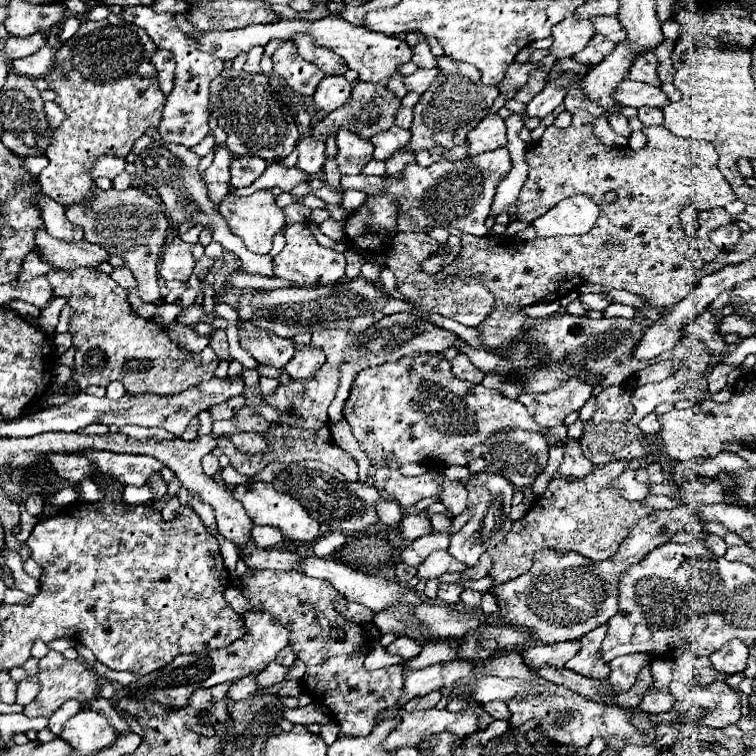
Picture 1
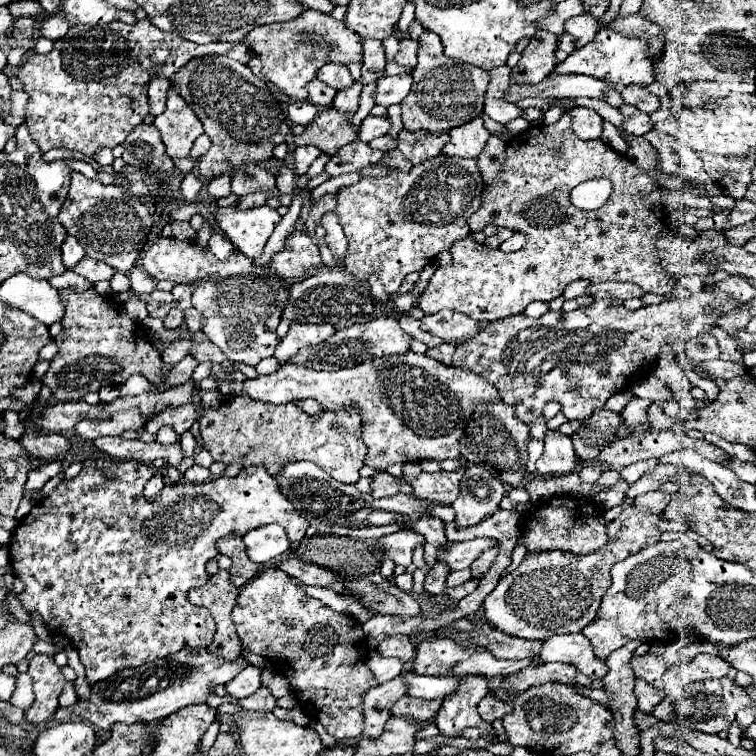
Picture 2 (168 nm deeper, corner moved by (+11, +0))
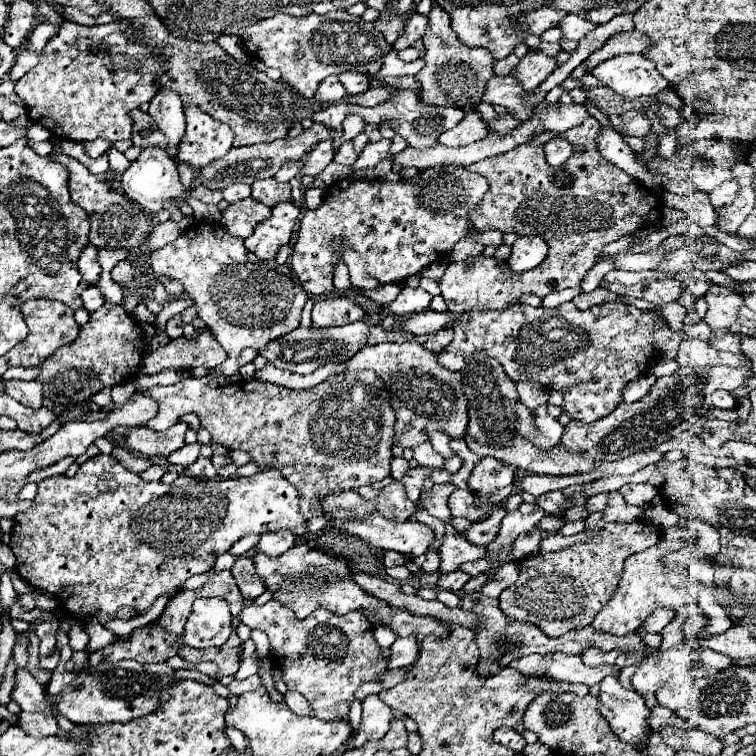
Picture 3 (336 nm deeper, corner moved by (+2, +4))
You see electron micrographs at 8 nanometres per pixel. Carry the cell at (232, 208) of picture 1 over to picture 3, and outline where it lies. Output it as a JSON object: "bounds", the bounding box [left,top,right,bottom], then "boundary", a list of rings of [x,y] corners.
{"bounds":[244,203,300,259],"boundary":[[[278,203],[272,209],[272,217],[260,223],[254,233],[244,239],[246,249],[260,259],[274,259],[282,245],[290,241],[292,227],[296,225],[300,209],[292,203]]]}

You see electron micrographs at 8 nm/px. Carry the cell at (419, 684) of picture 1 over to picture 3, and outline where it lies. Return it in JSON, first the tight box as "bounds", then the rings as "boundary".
{"bounds":[346,695,390,751],"boundary":[[[378,695],[366,697],[362,701],[362,707],[364,707],[362,723],[360,723],[358,731],[346,743],[346,751],[356,749],[356,747],[364,745],[366,741],[382,739],[390,727],[390,707]]]}

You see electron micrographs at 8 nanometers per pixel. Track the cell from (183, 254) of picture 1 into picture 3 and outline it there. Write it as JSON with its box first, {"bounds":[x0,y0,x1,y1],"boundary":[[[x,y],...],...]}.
{"bounds":[150,223,308,387],"boundary":[[[194,223],[182,237],[178,237],[174,243],[168,243],[164,249],[158,249],[150,255],[150,265],[156,275],[174,277],[182,283],[184,291],[190,293],[198,307],[198,315],[210,325],[214,337],[228,353],[228,358],[215,370],[217,378],[210,378],[209,385],[212,387],[223,386],[224,375],[232,376],[232,373],[239,371],[238,353],[246,348],[253,348],[256,351],[264,349],[268,341],[282,337],[290,331],[294,331],[300,325],[302,307],[308,301],[306,291],[298,287],[298,281],[294,279],[294,273],[288,265],[278,265],[274,259],[262,261],[254,253],[250,253],[244,247],[244,239],[228,235],[222,227],[216,223]]]}

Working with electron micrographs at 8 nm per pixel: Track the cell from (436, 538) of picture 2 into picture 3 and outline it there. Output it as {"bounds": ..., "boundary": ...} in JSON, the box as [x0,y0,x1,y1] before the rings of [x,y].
{"bounds":[464,507,506,545],"boundary":[[[498,507],[496,511],[492,511],[492,515],[488,515],[484,521],[478,521],[478,523],[472,523],[472,527],[464,533],[466,539],[474,545],[486,545],[486,543],[492,543],[494,541],[494,535],[498,535],[498,527],[502,523],[506,515],[506,509],[504,507]]]}

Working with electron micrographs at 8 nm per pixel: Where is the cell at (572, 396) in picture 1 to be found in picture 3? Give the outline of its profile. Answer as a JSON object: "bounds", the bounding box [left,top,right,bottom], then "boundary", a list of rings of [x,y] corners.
{"bounds":[436,303,666,423],"boundary":[[[514,303],[506,311],[466,311],[466,315],[460,315],[452,327],[454,339],[446,345],[444,351],[436,353],[436,357],[442,367],[450,371],[460,371],[464,367],[466,353],[484,349],[488,351],[488,355],[492,355],[504,365],[504,371],[506,375],[510,375],[512,381],[538,381],[548,389],[560,391],[564,395],[564,413],[568,413],[570,419],[594,423],[602,417],[608,417],[622,403],[622,389],[626,387],[626,383],[636,379],[652,365],[652,331],[656,327],[664,327],[666,323],[642,325],[638,323],[640,315],[640,309],[622,303],[604,303],[586,311],[580,311],[574,303],[562,303],[554,309]]]}

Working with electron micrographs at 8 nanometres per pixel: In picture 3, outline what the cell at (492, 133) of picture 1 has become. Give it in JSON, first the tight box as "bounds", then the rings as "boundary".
{"bounds":[438,113,488,147],"boundary":[[[468,113],[454,129],[446,131],[440,135],[438,143],[448,145],[448,147],[462,147],[462,145],[470,145],[474,141],[480,141],[486,137],[488,125],[482,123],[478,113]]]}

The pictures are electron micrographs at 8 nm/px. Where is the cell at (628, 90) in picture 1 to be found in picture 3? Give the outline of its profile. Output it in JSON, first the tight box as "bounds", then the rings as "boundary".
{"bounds":[484,75,530,121],"boundary":[[[512,75],[508,77],[496,77],[490,79],[490,83],[486,83],[486,91],[484,91],[484,101],[490,105],[502,105],[506,107],[510,113],[514,113],[520,121],[526,121],[530,117],[530,111],[526,107],[526,99],[530,95],[524,95],[522,87],[516,83],[516,79]]]}

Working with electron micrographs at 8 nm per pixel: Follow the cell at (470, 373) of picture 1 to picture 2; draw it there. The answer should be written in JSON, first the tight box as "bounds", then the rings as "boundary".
{"bounds":[427,343,455,365],"boundary":[[[443,343],[443,345],[439,345],[439,347],[427,349],[427,355],[433,357],[433,359],[437,359],[437,361],[443,361],[445,365],[451,365],[453,351],[455,351],[455,345],[451,345],[451,343]]]}

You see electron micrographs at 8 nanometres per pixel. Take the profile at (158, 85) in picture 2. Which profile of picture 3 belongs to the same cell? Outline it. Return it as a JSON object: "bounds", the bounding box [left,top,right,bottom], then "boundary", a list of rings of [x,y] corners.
{"bounds":[148,89,186,159],"boundary":[[[160,89],[154,95],[154,99],[150,101],[148,113],[154,119],[154,123],[158,125],[158,129],[168,139],[168,147],[166,147],[168,155],[176,159],[178,143],[182,141],[182,135],[186,129],[186,119],[184,119],[184,111],[182,111],[182,103],[178,95],[170,89]]]}

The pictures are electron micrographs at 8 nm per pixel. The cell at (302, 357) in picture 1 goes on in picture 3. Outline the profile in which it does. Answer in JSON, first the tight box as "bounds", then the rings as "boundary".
{"bounds":[312,297,366,327],"boundary":[[[326,297],[316,301],[312,309],[314,327],[340,327],[352,321],[360,321],[366,311],[348,297]]]}

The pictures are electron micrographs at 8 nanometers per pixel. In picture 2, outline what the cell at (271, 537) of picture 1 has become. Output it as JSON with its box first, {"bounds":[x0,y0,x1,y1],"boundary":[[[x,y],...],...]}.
{"bounds":[243,525,289,563],"boundary":[[[281,525],[257,527],[255,531],[247,531],[243,537],[247,545],[247,555],[255,563],[267,563],[289,549],[289,539]]]}

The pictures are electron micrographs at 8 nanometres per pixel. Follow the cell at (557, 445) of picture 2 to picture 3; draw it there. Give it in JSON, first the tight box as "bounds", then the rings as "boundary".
{"bounds":[532,411,562,449],"boundary":[[[536,411],[534,413],[534,427],[536,427],[536,437],[532,439],[532,443],[538,449],[550,449],[554,445],[560,443],[562,437],[562,425],[548,415],[548,411]]]}

